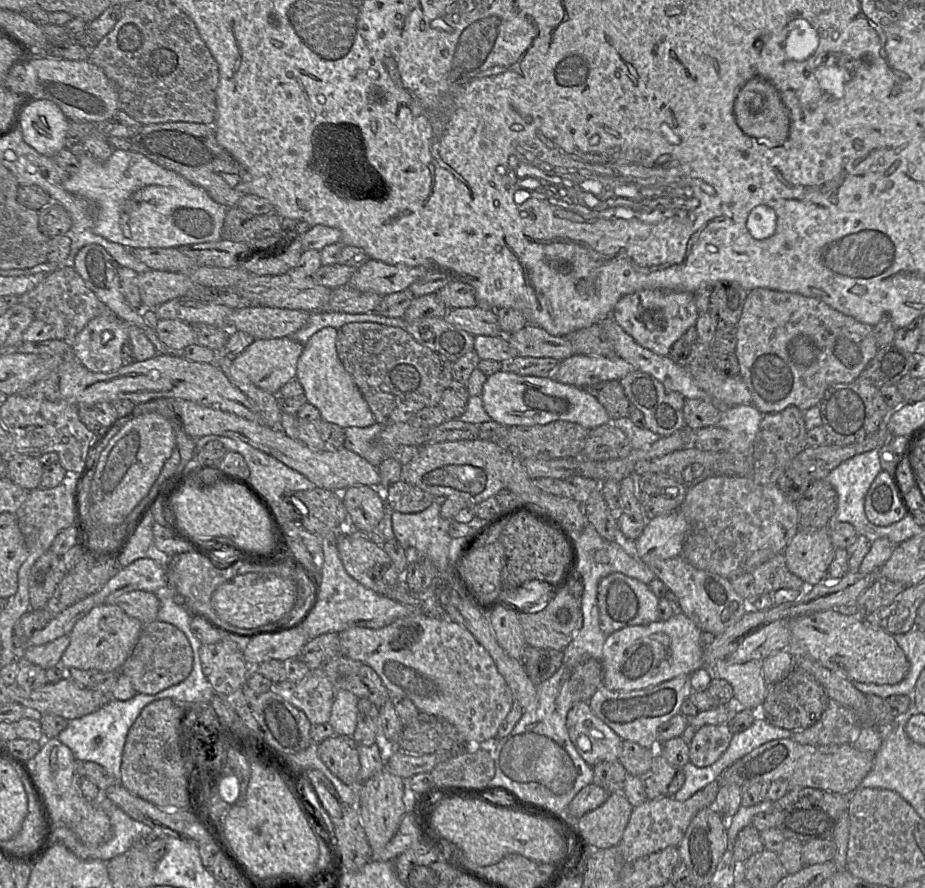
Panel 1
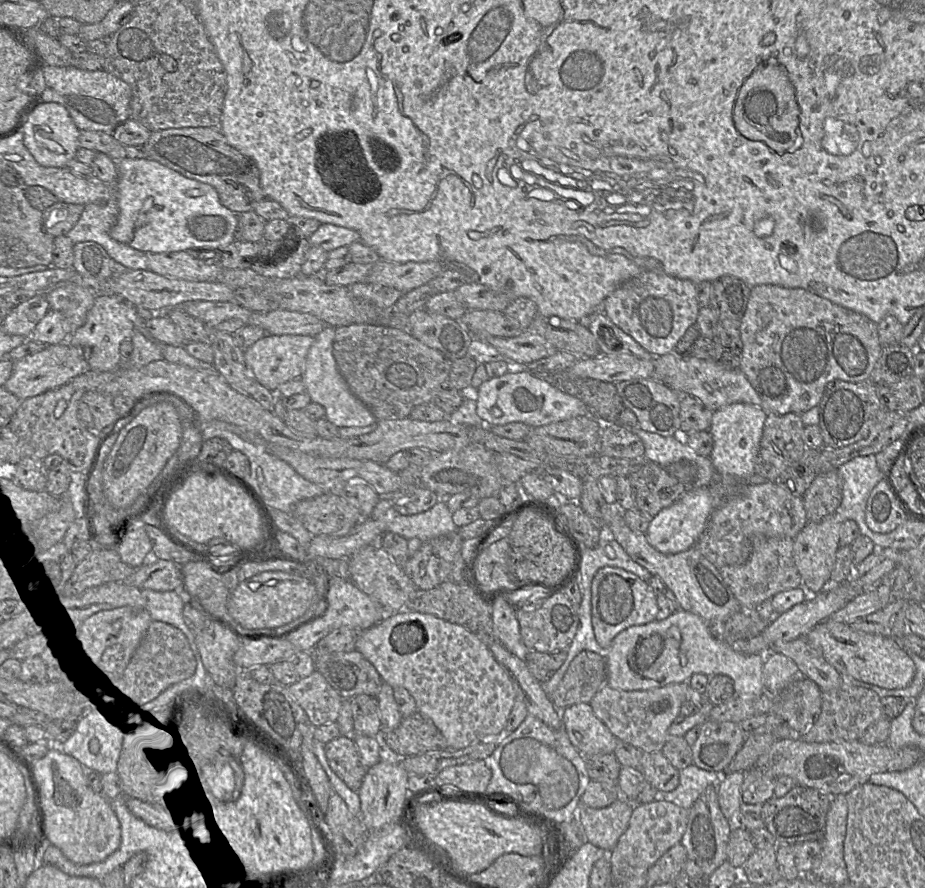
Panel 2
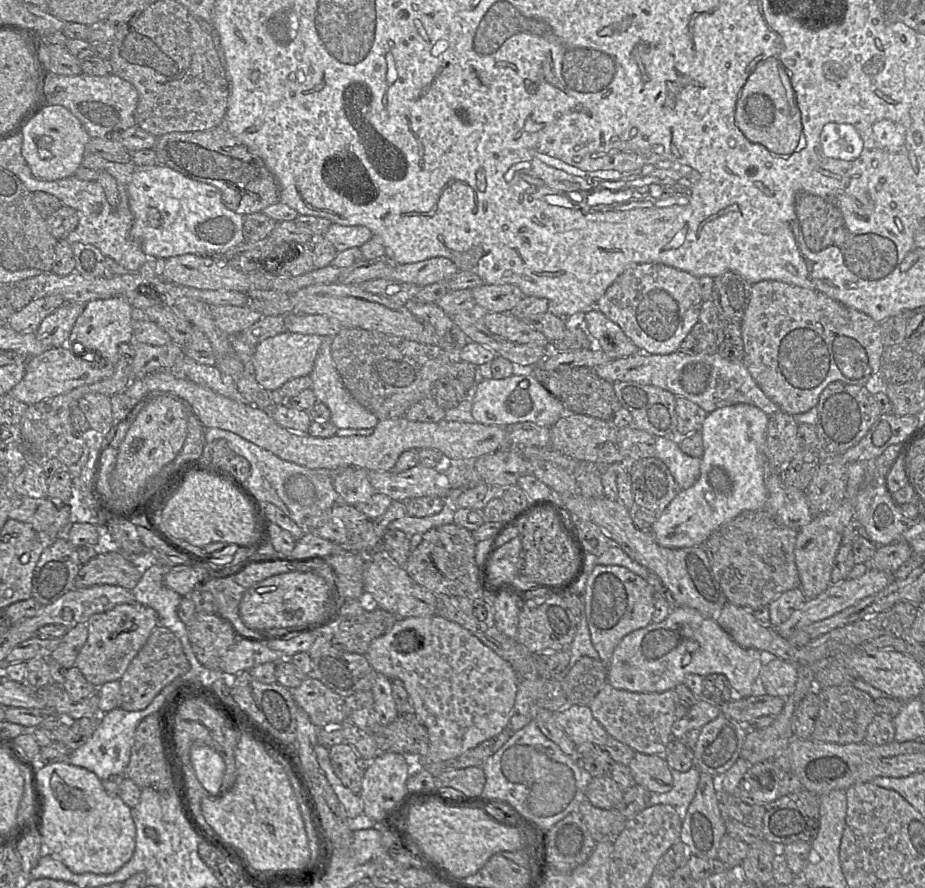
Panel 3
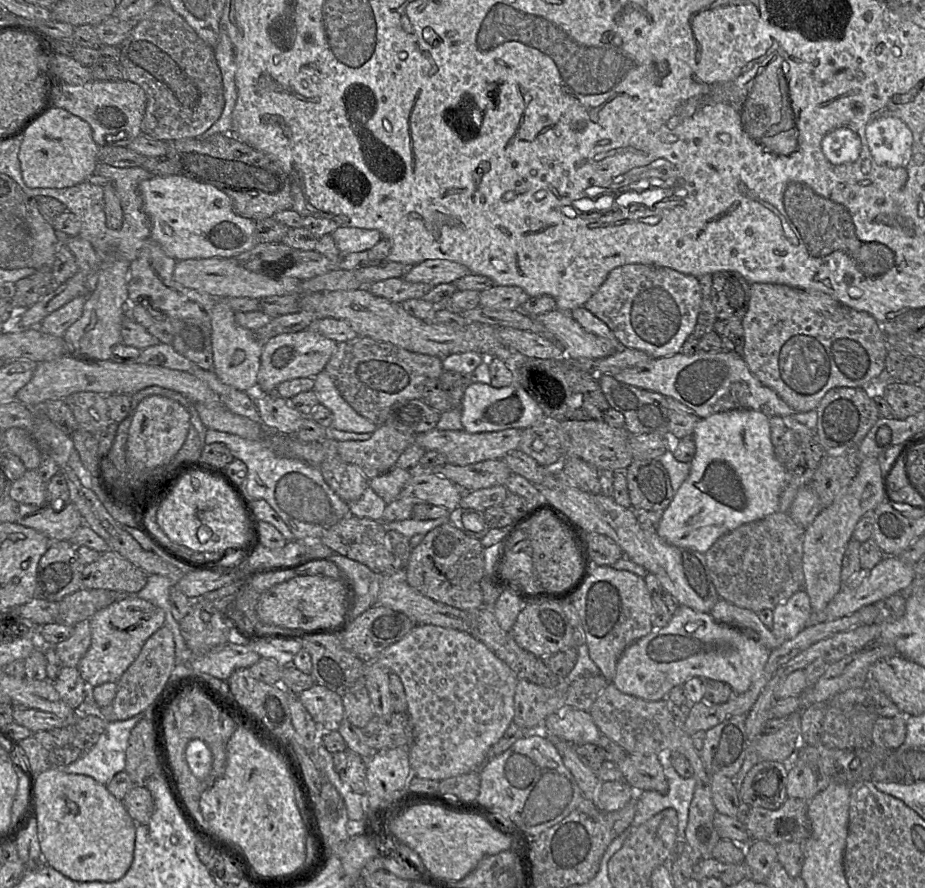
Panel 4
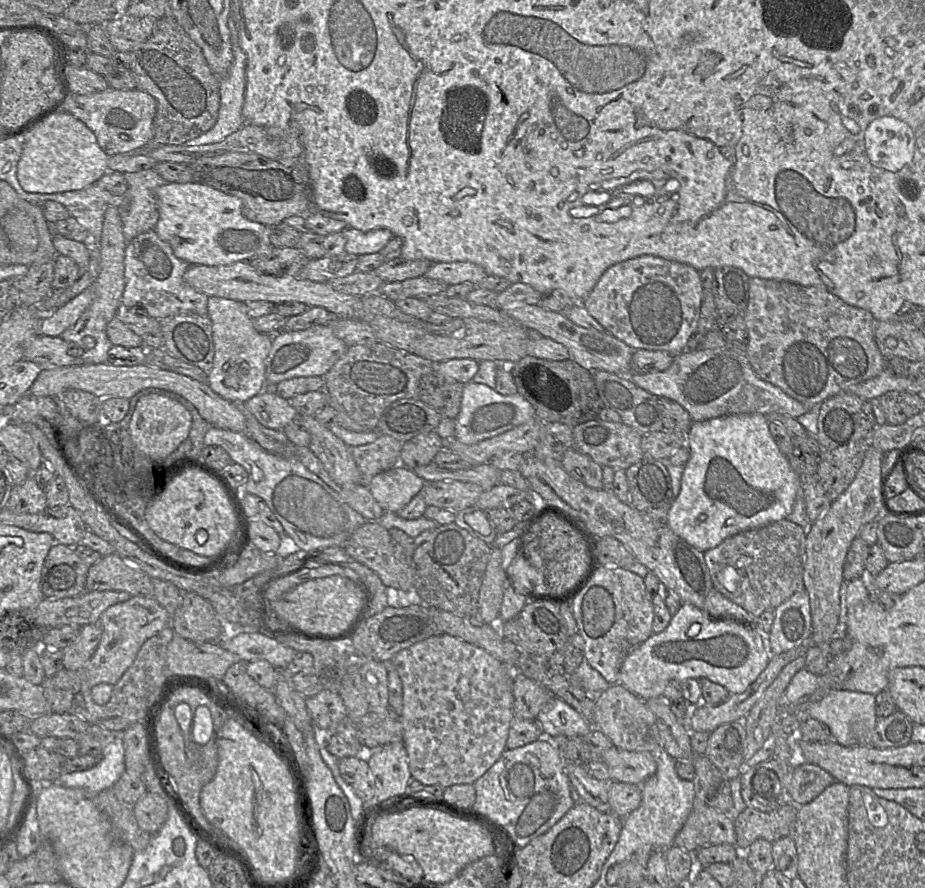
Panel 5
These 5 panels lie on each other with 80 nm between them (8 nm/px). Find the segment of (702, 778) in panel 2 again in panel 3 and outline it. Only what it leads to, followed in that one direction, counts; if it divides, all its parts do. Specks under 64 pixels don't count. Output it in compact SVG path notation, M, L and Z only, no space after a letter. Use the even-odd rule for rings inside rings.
M693 766L687 772L679 772L670 768L673 777L673 787L667 793L649 794L648 806L666 804L675 808L683 822L691 801L693 800L699 783L700 770Z

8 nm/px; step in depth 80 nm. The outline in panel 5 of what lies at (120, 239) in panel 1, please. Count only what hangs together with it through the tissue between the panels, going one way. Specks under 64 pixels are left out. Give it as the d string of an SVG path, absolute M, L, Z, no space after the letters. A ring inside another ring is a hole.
M197 182L165 183L156 189L159 219L154 231L167 242L175 256L189 265L226 266L236 262L248 262L265 254L274 246L269 239L269 228L253 222L242 214L242 202L213 187Z

